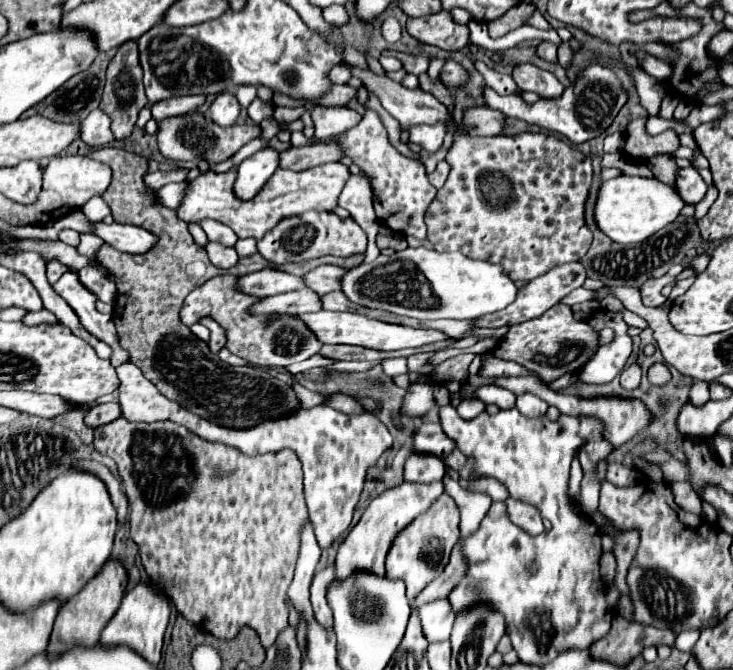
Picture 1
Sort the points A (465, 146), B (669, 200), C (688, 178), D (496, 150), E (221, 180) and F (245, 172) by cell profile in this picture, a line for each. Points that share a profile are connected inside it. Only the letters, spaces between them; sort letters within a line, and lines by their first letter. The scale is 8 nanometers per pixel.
A D
B
C
E
F

